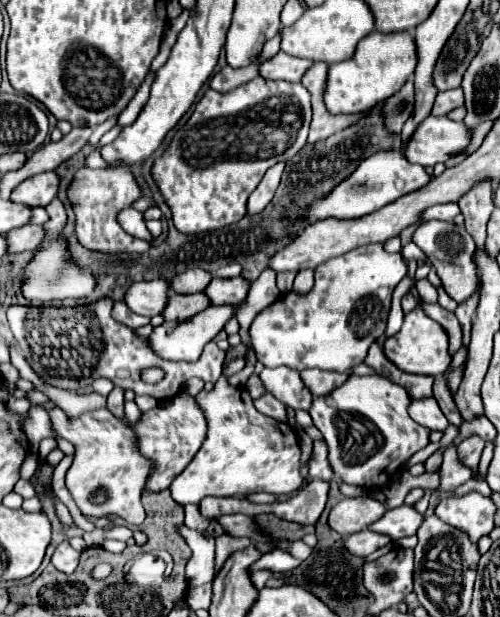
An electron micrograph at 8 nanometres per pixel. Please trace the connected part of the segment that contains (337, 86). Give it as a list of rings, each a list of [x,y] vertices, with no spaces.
[[[373,31],[365,39],[361,39],[361,43],[357,43],[357,49],[351,59],[329,65],[323,103],[327,111],[333,115],[367,111],[379,101],[395,95],[401,89],[401,85],[413,75],[415,65],[417,65],[415,41],[409,31],[387,35]]]

